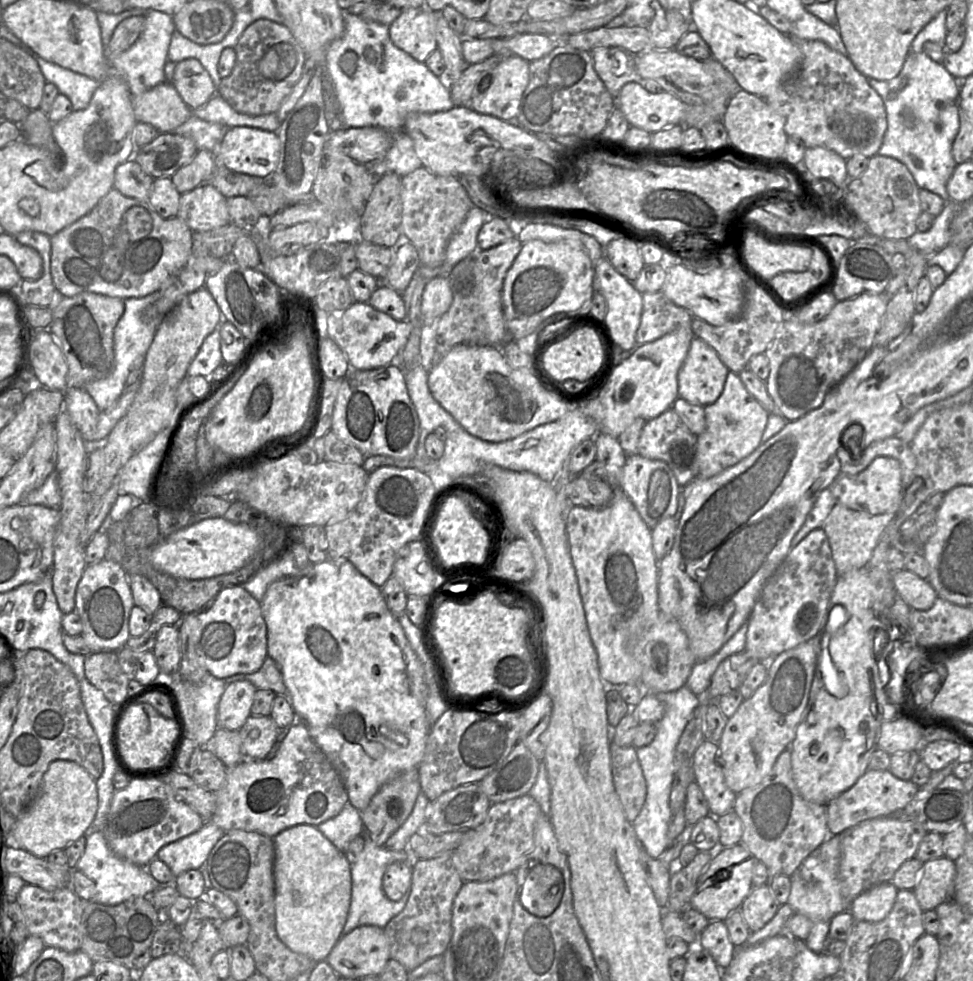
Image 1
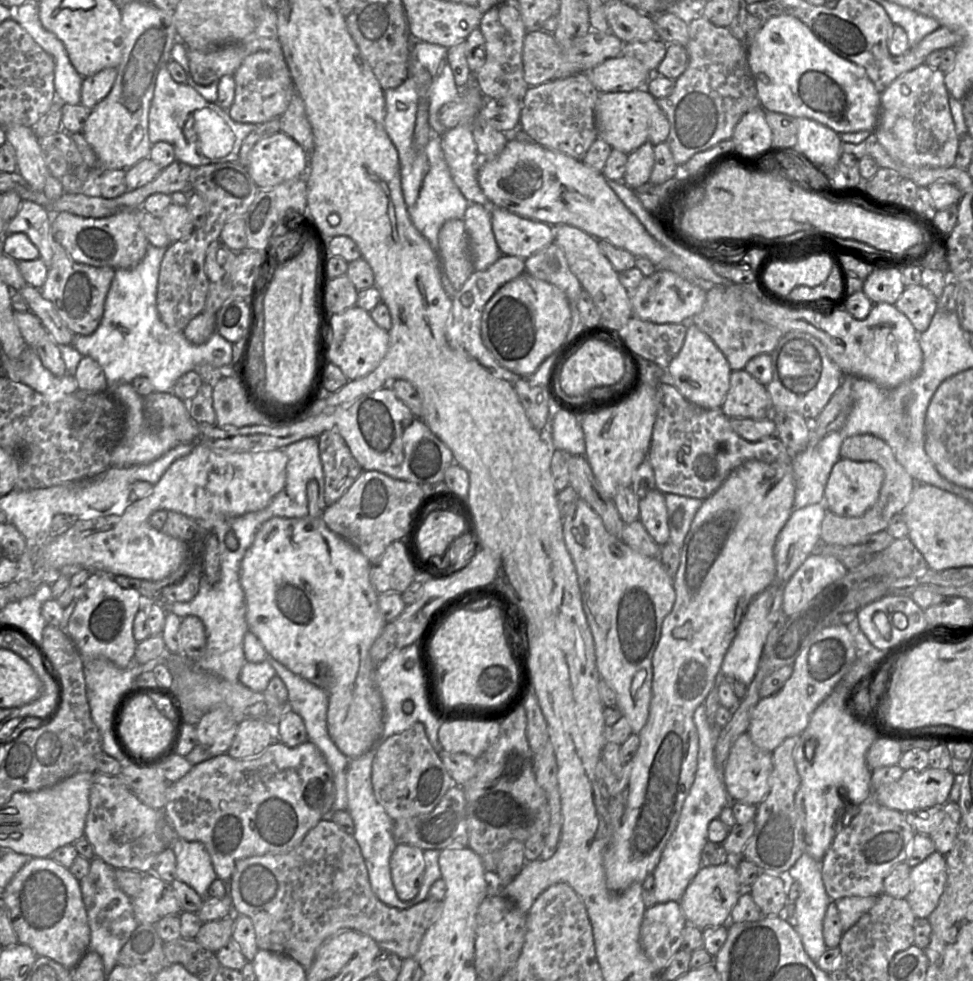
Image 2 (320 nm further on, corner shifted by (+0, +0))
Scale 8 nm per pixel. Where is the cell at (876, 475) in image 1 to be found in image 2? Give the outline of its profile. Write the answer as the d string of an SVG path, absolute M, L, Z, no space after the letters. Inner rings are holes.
M840 458L832 468L824 491L828 511L843 517L860 517L878 500L884 481L884 469L874 461Z

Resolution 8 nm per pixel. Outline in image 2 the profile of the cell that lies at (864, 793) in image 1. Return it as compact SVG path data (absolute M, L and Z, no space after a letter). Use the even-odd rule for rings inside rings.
M908 769L899 780L874 790L872 798L901 813L943 806L949 800L955 776L950 769Z

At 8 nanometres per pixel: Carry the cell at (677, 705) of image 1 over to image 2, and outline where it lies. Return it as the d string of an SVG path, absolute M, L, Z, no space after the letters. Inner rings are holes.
M704 704L699 705L694 711L693 721L699 737L697 771L689 795L683 804L677 826L652 873L655 881L656 903L680 902L686 888L702 867L701 853L708 842L710 822L719 817L724 807L736 802L731 801L724 786L722 770L715 763L714 748L721 728L709 723Z

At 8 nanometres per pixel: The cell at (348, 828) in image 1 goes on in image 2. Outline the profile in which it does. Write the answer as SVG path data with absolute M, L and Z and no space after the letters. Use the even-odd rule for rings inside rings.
M268 655L267 661L274 668L276 675L283 681L287 688L287 702L289 708L302 718L308 735L308 740L317 746L332 772L335 797L331 809L326 812L322 818L323 820L331 821L333 813L335 811L347 809L346 773L349 765L349 759L343 753L341 753L341 751L337 748L337 746L334 744L328 734L328 695L321 688L291 672L289 669L287 669L284 665L275 660L270 655Z

